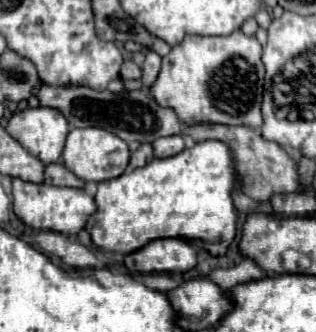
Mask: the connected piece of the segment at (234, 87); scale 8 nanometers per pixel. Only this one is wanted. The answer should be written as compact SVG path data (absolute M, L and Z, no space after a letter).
M242 30L228 36L188 34L162 58L162 70L150 86L150 94L158 106L172 108L184 124L214 122L260 130L264 86L264 66L260 56L260 42L254 36L246 36Z

